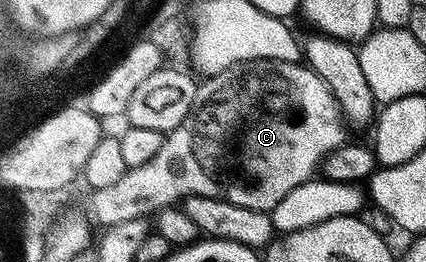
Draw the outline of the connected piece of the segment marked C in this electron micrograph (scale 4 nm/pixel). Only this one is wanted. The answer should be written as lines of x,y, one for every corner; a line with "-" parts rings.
274,60
251,61
248,64
238,65
236,68
227,69
221,74
216,74
214,77
204,78
204,80
198,84
195,103
191,107
187,119
183,119
183,123
179,123
179,127
175,127
170,131
165,138
163,147
159,147
159,152
155,155
155,159
143,163
143,167
135,167
134,169
126,168
122,178
117,180
116,183
111,183
111,187
92,190
92,192
88,194
90,197
89,202
85,205
86,214
84,213
84,216
88,218
94,226
101,225
100,227
108,227
110,225
118,225
119,223
127,223
127,219
145,219
150,215
156,215
160,213
162,209
176,206
186,197
210,196
210,194
229,201
232,204
238,204
239,207
269,213
289,191
294,190
295,187
309,180
318,172
319,166
324,162
325,156
328,155
328,153
335,151
340,145
346,144
347,137
345,137
345,129
347,130
347,122
341,115
341,108
335,99
335,95
327,87
327,83
323,83
321,76
318,75
314,69
310,69
308,64
279,62

